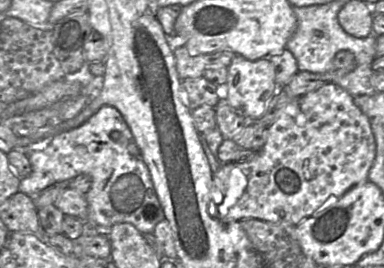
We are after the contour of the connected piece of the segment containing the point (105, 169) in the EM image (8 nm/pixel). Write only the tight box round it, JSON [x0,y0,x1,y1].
[19,105,165,235]

